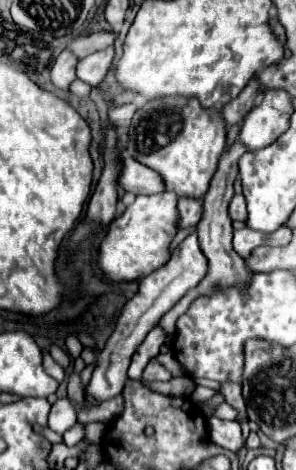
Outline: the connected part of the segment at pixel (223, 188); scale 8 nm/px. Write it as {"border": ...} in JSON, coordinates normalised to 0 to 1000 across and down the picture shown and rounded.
{"border":[[[797,304],[777,321],[757,321],[750,326],[750,338],[736,347],[736,364],[709,389],[709,402],[703,411],[689,415],[689,453],[682,453],[682,466],[662,483],[662,496],[669,496],[669,509],[676,509],[676,530],[682,538],[696,543],[703,551],[703,581],[696,589],[676,598],[676,611],[655,611],[635,628],[622,628],[622,636],[608,636],[608,645],[595,645],[541,683],[534,683],[534,696],[561,709],[561,717],[588,713],[595,704],[595,679],[635,657],[635,645],[669,632],[669,628],[689,628],[689,623],[716,623],[730,611],[777,611],[777,606],[804,606],[818,611],[824,602],[838,602],[838,594],[851,589],[851,577],[838,577],[824,568],[824,551],[811,543],[797,543],[797,534],[784,534],[784,466],[770,462],[770,423],[784,423],[791,415],[791,381],[804,372],[804,338],[824,330],[824,313],[811,313],[811,304]]]}

